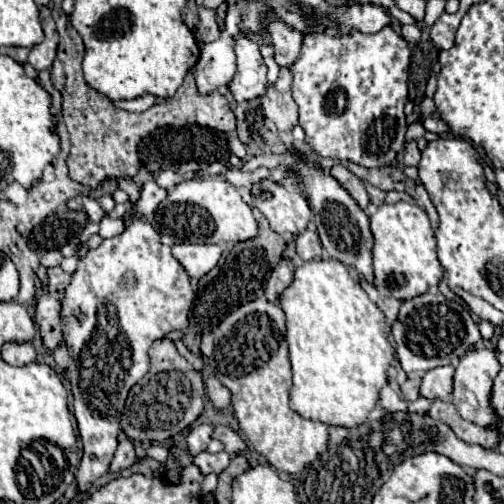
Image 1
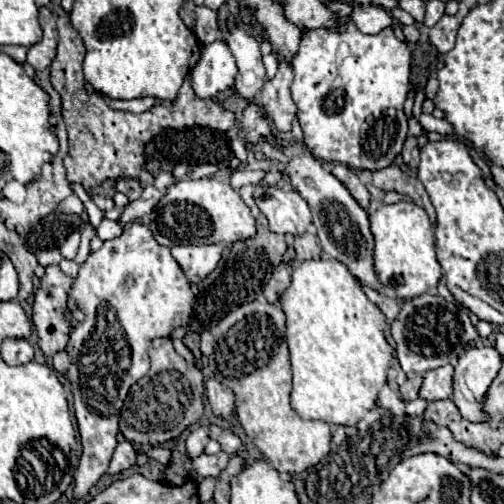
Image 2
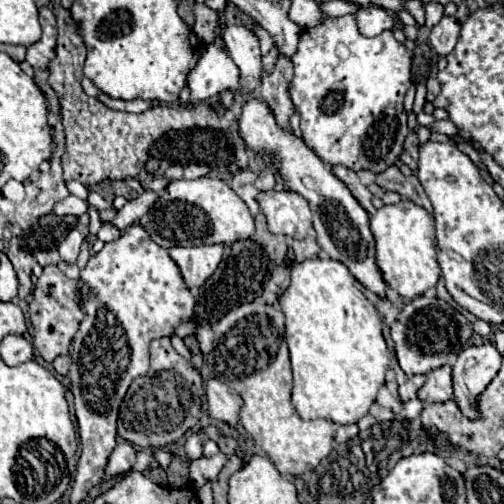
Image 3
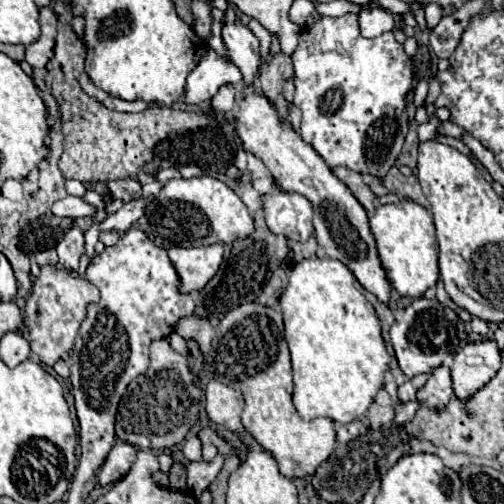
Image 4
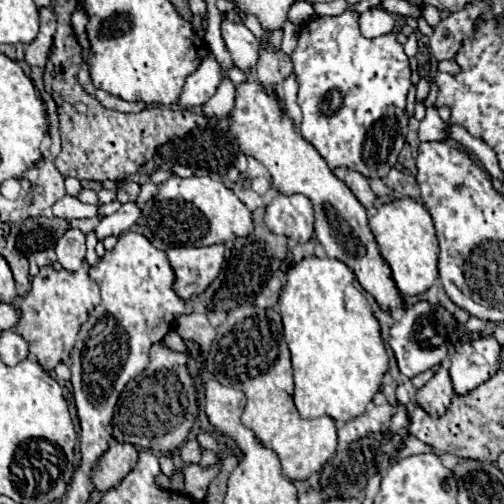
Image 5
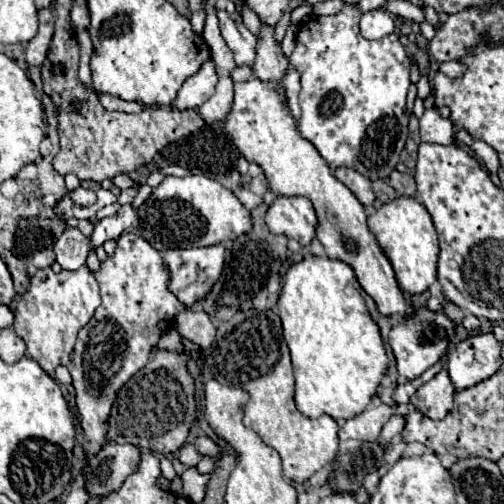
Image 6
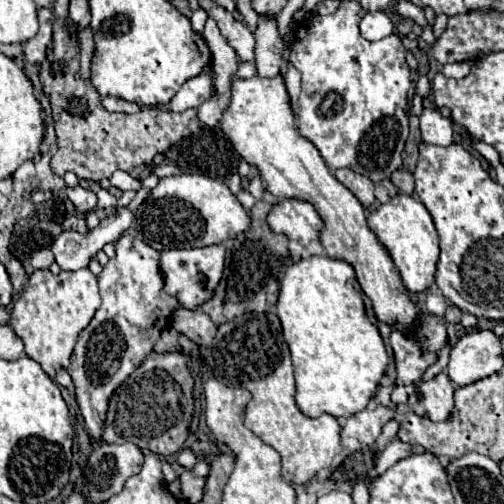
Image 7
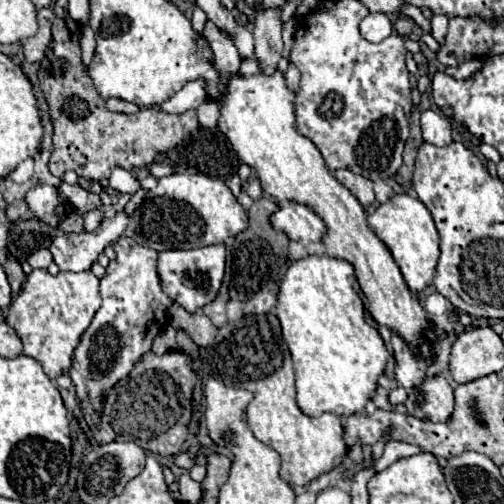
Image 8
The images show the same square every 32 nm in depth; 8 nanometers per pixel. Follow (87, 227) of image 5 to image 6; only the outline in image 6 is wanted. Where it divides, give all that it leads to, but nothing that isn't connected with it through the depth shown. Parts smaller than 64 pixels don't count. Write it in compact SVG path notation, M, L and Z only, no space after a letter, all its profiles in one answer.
M71 218L65 222L67 227L79 229L85 236L89 236L95 228L95 225L92 224L88 219Z

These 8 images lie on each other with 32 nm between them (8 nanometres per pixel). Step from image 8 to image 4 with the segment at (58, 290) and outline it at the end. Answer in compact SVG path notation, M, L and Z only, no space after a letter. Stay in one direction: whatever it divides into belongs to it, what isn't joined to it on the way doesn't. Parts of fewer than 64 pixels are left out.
M84 253L80 258L78 276L70 276L66 270L56 270L56 266L42 266L40 276L34 280L32 292L24 304L24 326L20 328L20 334L30 342L30 350L44 366L54 366L58 360L68 360L78 328L86 318L86 308L100 300L98 288L88 282L84 274L89 262Z

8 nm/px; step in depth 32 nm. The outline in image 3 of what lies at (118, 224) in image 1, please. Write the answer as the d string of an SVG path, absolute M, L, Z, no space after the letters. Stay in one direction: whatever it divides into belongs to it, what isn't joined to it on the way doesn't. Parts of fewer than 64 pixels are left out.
M102 224L102 228L100 228L100 232L98 232L98 240L102 240L102 242L114 242L116 238L120 236L120 230L118 228L112 228L112 226L108 226L108 224Z

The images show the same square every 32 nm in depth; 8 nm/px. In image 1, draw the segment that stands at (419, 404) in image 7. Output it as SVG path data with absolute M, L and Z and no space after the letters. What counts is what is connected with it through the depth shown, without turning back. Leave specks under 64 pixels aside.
M442 366L442 368L428 370L422 376L420 396L428 400L448 396L452 392L452 376L454 376L454 366Z

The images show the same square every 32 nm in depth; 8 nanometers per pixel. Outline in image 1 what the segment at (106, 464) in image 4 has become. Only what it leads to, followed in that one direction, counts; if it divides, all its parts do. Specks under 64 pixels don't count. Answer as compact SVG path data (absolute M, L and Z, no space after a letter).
M124 438L124 440L120 440L118 450L116 450L114 458L112 458L110 472L120 472L120 470L124 470L124 468L130 468L136 460L138 460L138 458L136 458L136 454L134 454L134 444L132 444L128 438Z

